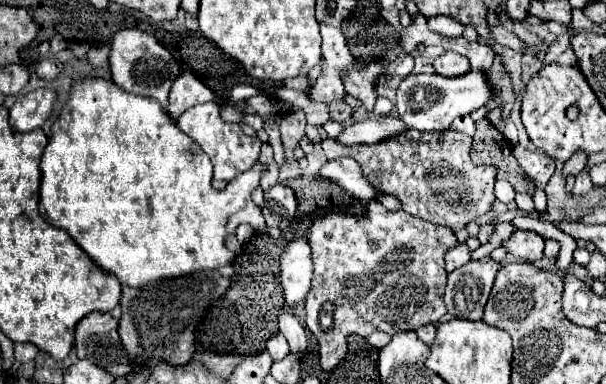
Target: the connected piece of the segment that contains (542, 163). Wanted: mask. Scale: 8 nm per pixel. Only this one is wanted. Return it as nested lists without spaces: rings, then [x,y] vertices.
[[[515,145],[515,147],[513,147],[513,155],[517,157],[519,165],[523,167],[523,171],[525,171],[527,175],[531,175],[541,187],[547,185],[549,177],[551,177],[553,171],[555,171],[555,163],[553,163],[551,157],[547,157],[545,153],[539,153],[539,151],[531,153],[531,151],[523,149],[521,145]]]

